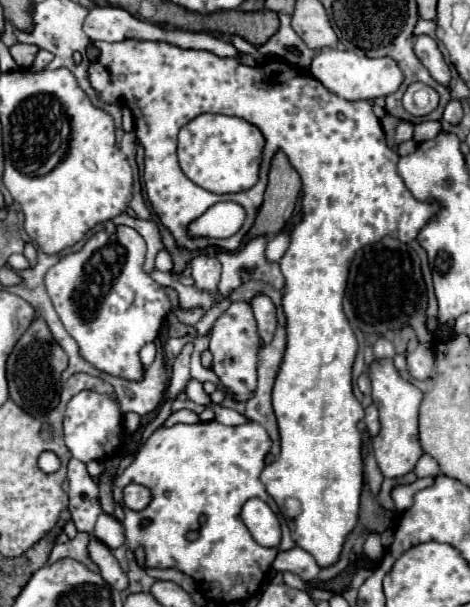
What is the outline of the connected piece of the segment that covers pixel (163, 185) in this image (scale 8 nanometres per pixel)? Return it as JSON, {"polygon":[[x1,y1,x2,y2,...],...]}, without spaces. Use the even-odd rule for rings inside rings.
{"polygon":[[95,41,93,45,101,53,97,63,89,67,89,79,105,103,123,101,131,109,135,117,137,141,145,147,145,191,153,211,173,233,177,245,187,249,203,249,207,245,215,245,225,251,235,251,253,225,257,207,261,207,273,151,283,149,303,179,303,221,292,229,289,247,279,262,287,285,283,295,283,311,287,315,287,349,273,387,273,411,279,425,281,453,271,465,263,469,261,483,277,505,283,507,287,497,295,497,301,503,301,513,289,519,293,541,297,547,311,553,319,567,331,567,337,563,347,535,357,525,359,495,363,485,361,435,357,431,357,421,363,419,363,407,351,389,351,367,357,353,357,339,343,313,343,293,347,287,349,265,361,247,377,243,385,235,393,235,403,243,411,243,425,227,425,223,439,213,441,205,437,201,419,201,405,187,397,173,399,153,387,147,385,133,369,101,347,101,331,95,303,69,275,59,263,63,261,69,247,67,237,63,237,59,217,59,217,55,209,55,209,51,185,51,181,47,169,47,169,43,153,41],[201,113,241,117,263,133,263,159,259,167,259,181,253,185,253,189,233,195,217,195,201,189,183,175,177,163,177,133,183,125],[219,201,237,201,245,209,247,217,243,227,227,239,187,237,189,223]]}

